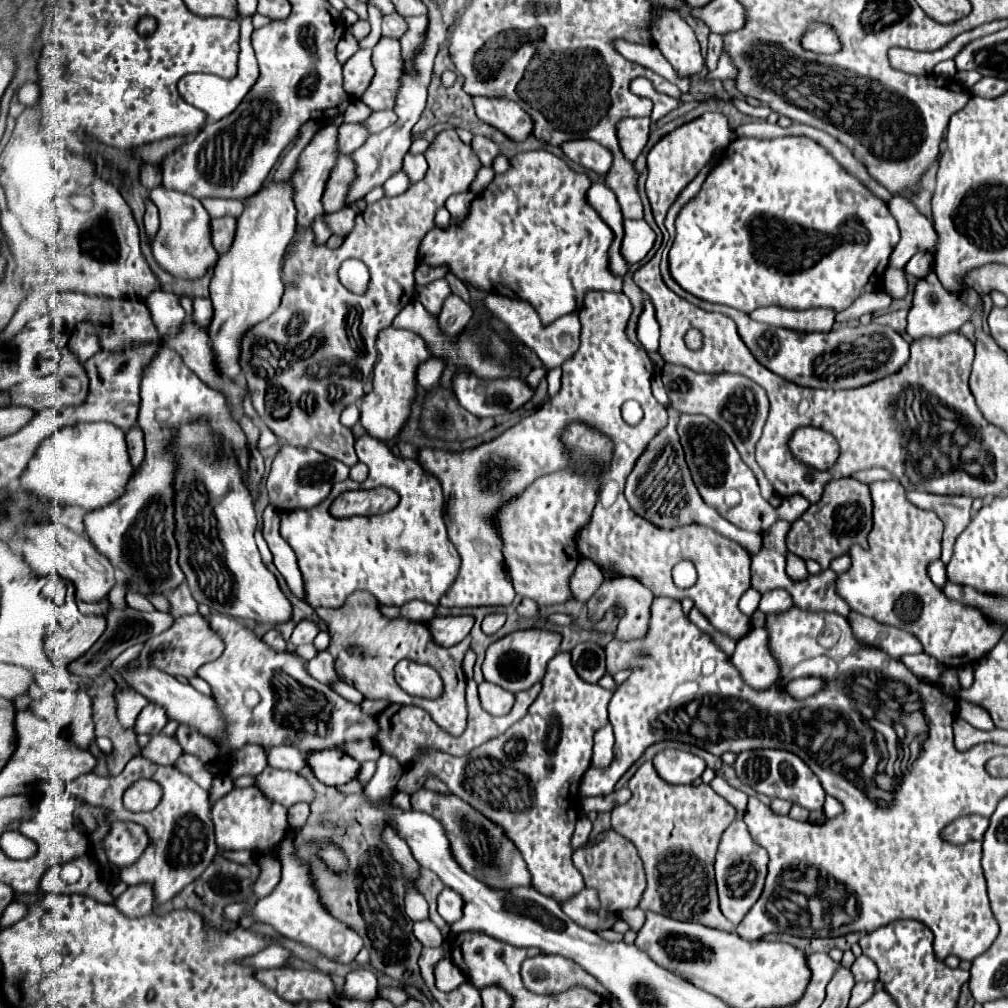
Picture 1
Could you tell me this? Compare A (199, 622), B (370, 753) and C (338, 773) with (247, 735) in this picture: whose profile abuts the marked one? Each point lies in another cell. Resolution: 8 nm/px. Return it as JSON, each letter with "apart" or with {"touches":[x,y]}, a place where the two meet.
{"A":{"touches":[220,638]},"B":{"touches":[357,740]},"C":{"touches":[324,749]}}

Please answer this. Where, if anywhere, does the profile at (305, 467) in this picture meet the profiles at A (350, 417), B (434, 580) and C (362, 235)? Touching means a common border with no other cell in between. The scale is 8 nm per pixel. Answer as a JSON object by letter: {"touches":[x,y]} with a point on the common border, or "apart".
{"A":"apart","B":{"touches":[317,503]},"C":{"touches":[317,451]}}

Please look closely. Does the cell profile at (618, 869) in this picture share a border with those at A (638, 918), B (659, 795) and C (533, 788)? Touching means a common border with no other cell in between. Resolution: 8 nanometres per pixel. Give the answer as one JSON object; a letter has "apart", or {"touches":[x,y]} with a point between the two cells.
{"A":{"touches":[628,908]},"B":{"touches":[630,841]},"C":{"touches":[577,869]}}

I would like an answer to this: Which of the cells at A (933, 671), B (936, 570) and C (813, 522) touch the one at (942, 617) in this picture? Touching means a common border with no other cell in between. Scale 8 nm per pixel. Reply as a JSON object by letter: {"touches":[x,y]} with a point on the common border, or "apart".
{"A":{"touches":[935,658]},"B":{"touches":[930,578]},"C":{"touches":[871,524]}}

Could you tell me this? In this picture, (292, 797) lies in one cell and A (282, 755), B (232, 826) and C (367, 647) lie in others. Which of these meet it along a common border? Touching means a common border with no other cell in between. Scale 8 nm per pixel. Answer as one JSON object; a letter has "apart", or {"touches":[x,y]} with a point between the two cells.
{"A":{"touches":[282,769]},"B":{"touches":[268,797]},"C":"apart"}

